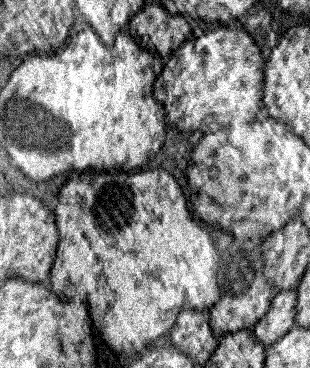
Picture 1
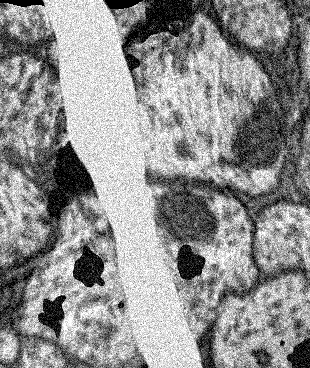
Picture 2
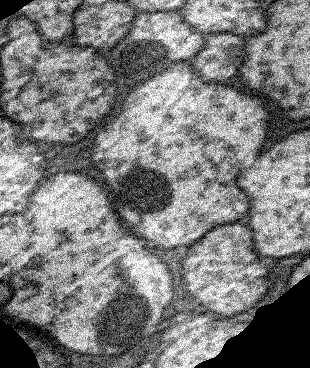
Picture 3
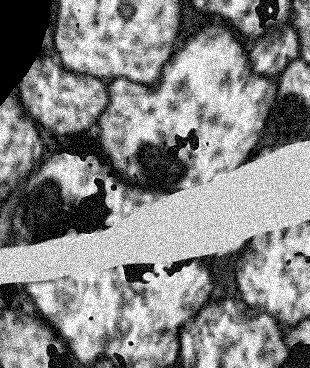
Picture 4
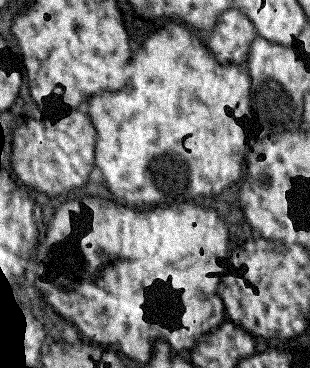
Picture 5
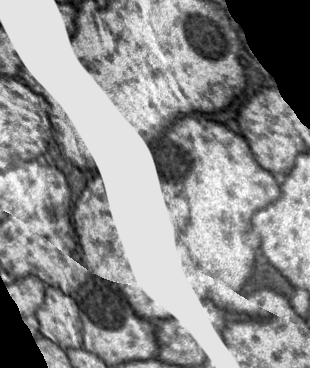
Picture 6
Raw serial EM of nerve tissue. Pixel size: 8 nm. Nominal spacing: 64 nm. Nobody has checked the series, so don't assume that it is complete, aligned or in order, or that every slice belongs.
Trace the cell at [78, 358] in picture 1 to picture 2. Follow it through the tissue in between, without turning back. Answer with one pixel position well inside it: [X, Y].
[279, 317]

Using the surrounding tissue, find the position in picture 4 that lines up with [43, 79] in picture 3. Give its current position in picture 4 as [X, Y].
[303, 277]

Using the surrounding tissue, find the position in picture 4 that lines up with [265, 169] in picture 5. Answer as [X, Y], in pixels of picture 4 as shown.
[265, 245]

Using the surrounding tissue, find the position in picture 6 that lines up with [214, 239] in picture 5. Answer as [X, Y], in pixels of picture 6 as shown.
[70, 142]

